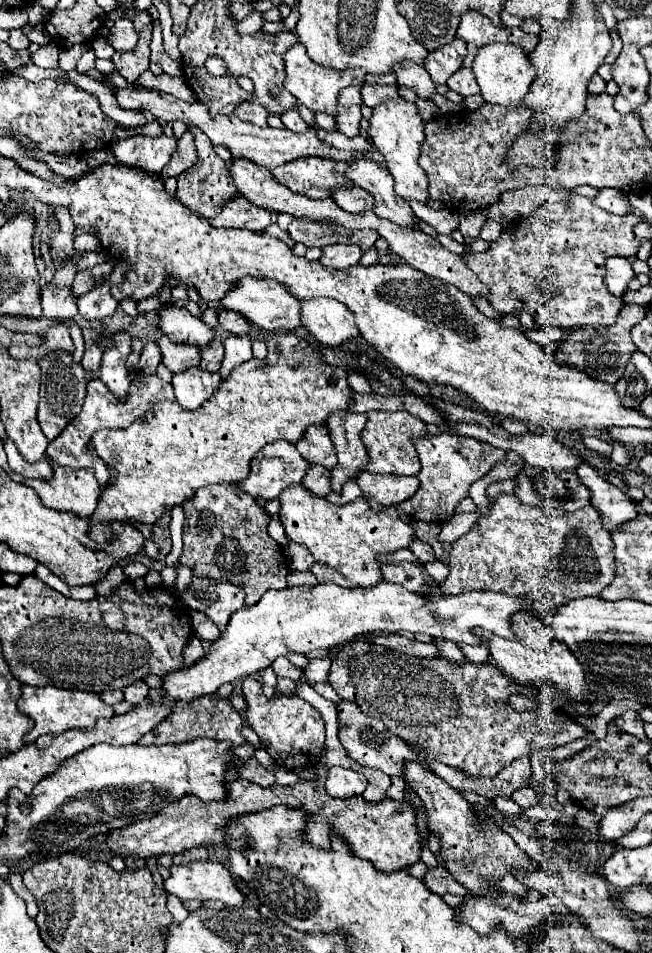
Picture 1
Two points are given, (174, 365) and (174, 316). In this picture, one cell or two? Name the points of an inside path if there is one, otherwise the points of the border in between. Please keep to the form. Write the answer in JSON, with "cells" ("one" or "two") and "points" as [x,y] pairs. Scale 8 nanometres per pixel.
{"cells":"two","points":[[163,336],[168,337],[168,339],[170,341],[173,341],[174,343],[187,343],[199,345],[202,349]]}

